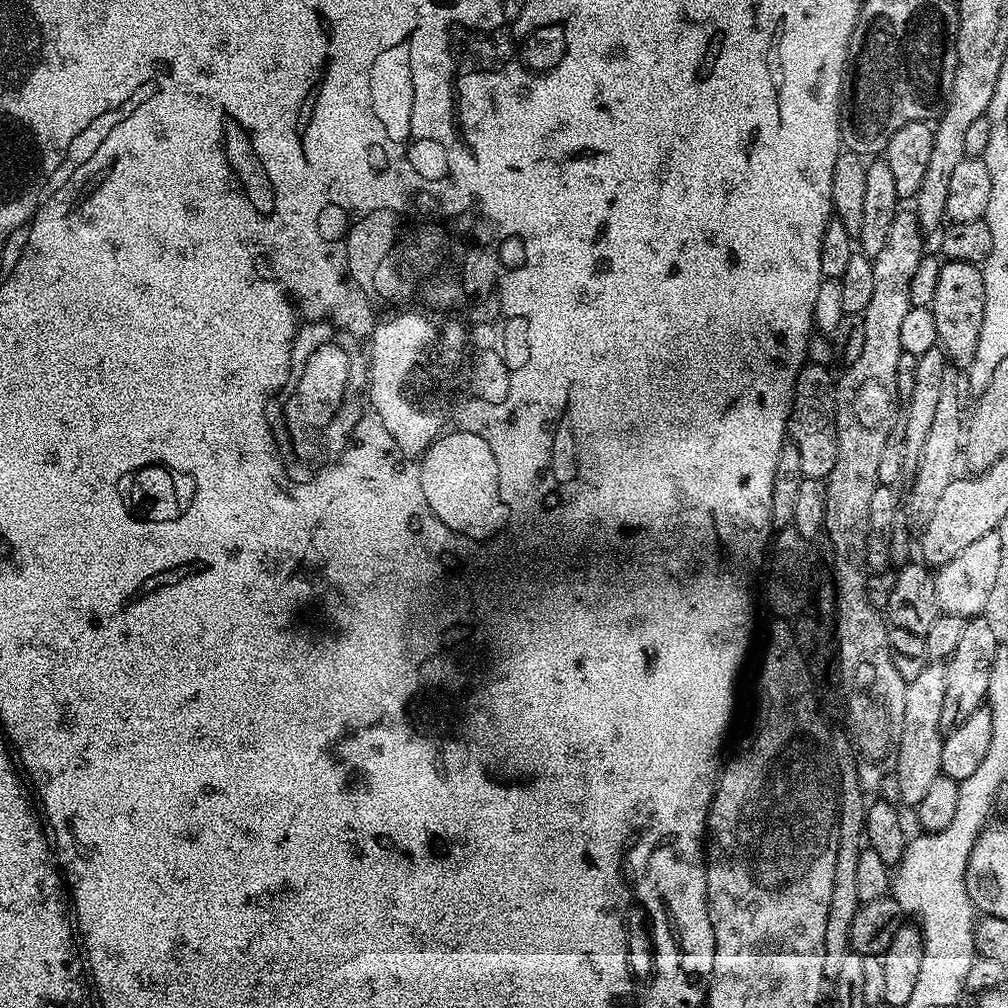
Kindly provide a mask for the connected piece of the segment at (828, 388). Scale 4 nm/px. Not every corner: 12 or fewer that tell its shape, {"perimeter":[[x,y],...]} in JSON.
{"perimeter":[[800,369],[787,439],[801,474],[824,480],[838,458],[831,371]]}

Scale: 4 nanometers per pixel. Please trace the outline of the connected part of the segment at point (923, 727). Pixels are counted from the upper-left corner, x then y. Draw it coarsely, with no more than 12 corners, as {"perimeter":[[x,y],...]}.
{"perimeter":[[948,669],[908,681],[894,773],[915,806],[942,775]]}

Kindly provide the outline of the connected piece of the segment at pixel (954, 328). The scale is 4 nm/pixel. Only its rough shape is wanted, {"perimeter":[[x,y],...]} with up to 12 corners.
{"perimeter":[[944,260],[930,305],[938,344],[967,370],[986,311],[984,273]]}

